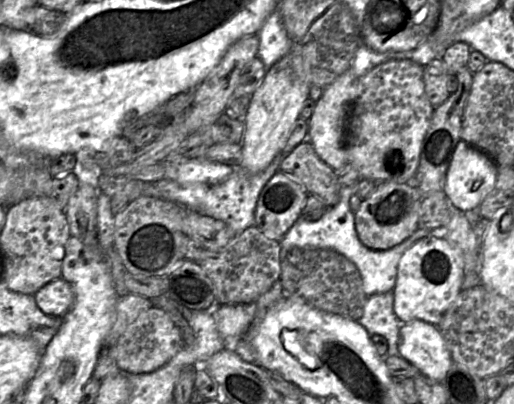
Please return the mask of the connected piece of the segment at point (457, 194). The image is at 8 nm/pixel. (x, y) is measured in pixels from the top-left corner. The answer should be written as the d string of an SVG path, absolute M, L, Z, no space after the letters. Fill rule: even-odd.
M461 140L447 170L443 193L455 210L477 211L480 203L495 188L498 171L497 164L487 154Z

